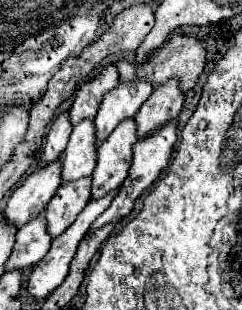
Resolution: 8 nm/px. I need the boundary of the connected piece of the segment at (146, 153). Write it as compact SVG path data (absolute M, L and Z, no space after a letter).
M173 120L171 124L167 124L167 128L159 130L155 136L151 136L151 138L147 138L147 140L139 140L139 142L133 146L133 160L131 160L129 174L127 174L125 182L121 184L117 196L111 200L111 206L91 224L89 234L95 232L97 228L103 228L105 224L111 224L111 222L115 222L115 220L119 220L119 218L125 218L125 216L133 210L133 202L139 198L139 194L141 194L145 188L149 188L149 186L161 176L161 172L167 168L167 164L169 164L169 160L171 160L173 144L177 142L177 134L175 134L175 132L177 132L177 122Z

